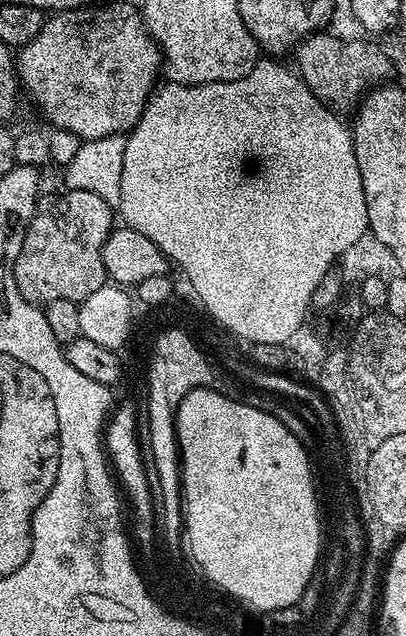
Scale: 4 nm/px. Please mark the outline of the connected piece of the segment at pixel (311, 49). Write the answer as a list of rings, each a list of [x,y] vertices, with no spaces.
[[[316,32],[304,38],[294,47],[294,65],[303,83],[313,91],[320,100],[336,112],[354,111],[360,99],[360,90],[370,82],[378,81],[387,74],[387,62],[382,55],[375,53],[371,46],[360,45],[359,36],[350,39],[338,38],[328,32]]]

